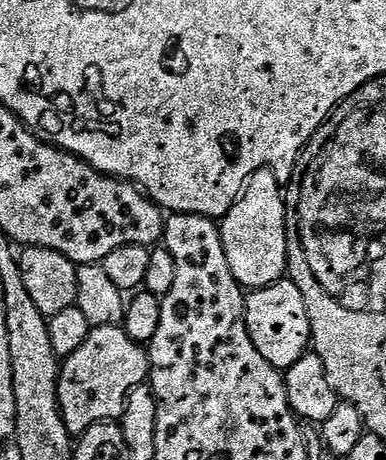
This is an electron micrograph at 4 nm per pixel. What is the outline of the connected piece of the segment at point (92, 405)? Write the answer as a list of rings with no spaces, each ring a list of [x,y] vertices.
[[[122,324],[94,326],[89,339],[61,365],[59,410],[67,432],[78,435],[102,421],[119,421],[127,406],[127,396],[148,380],[150,372],[148,350],[133,340]]]

